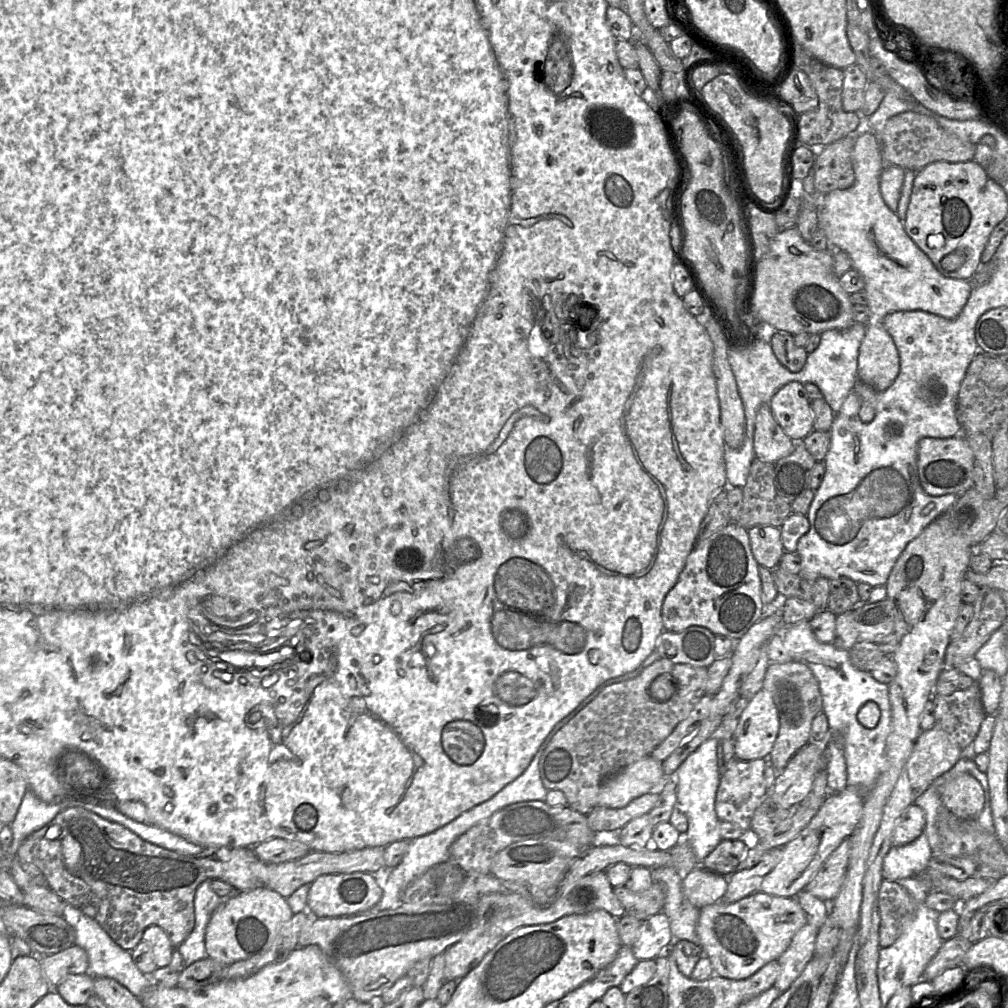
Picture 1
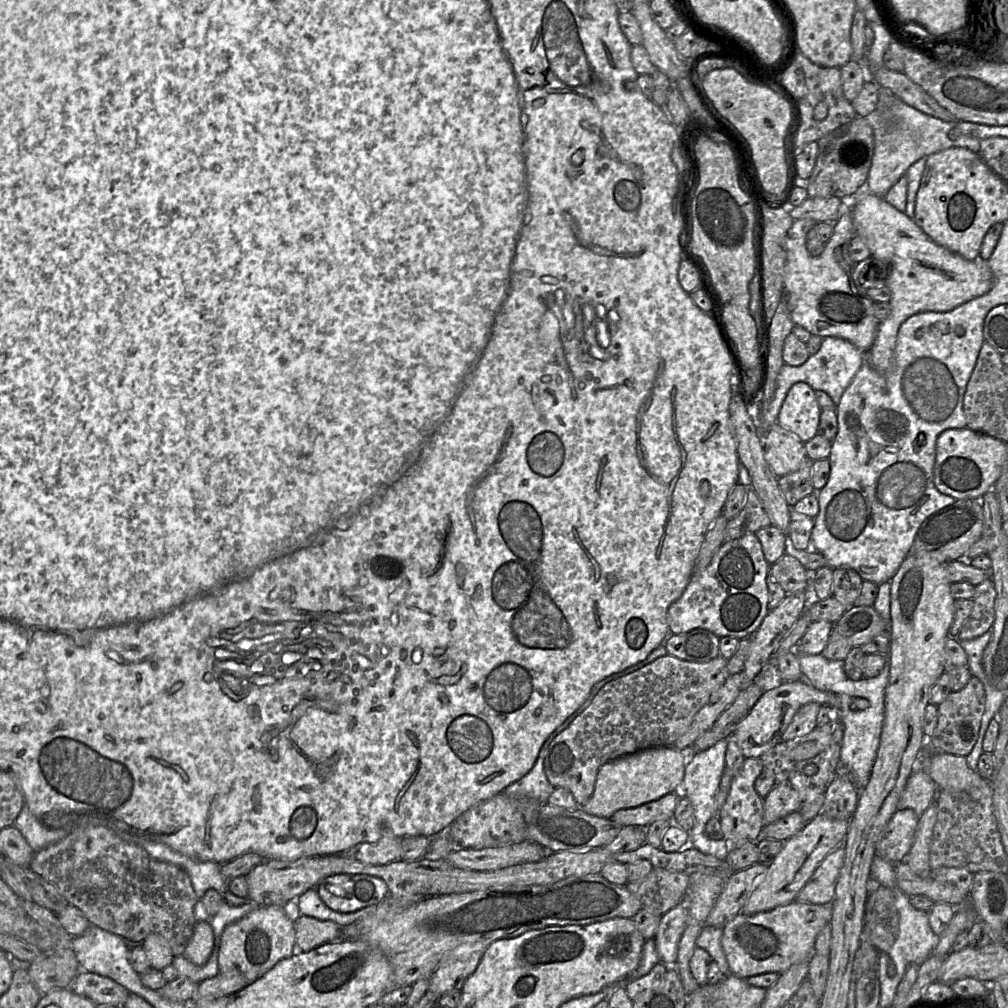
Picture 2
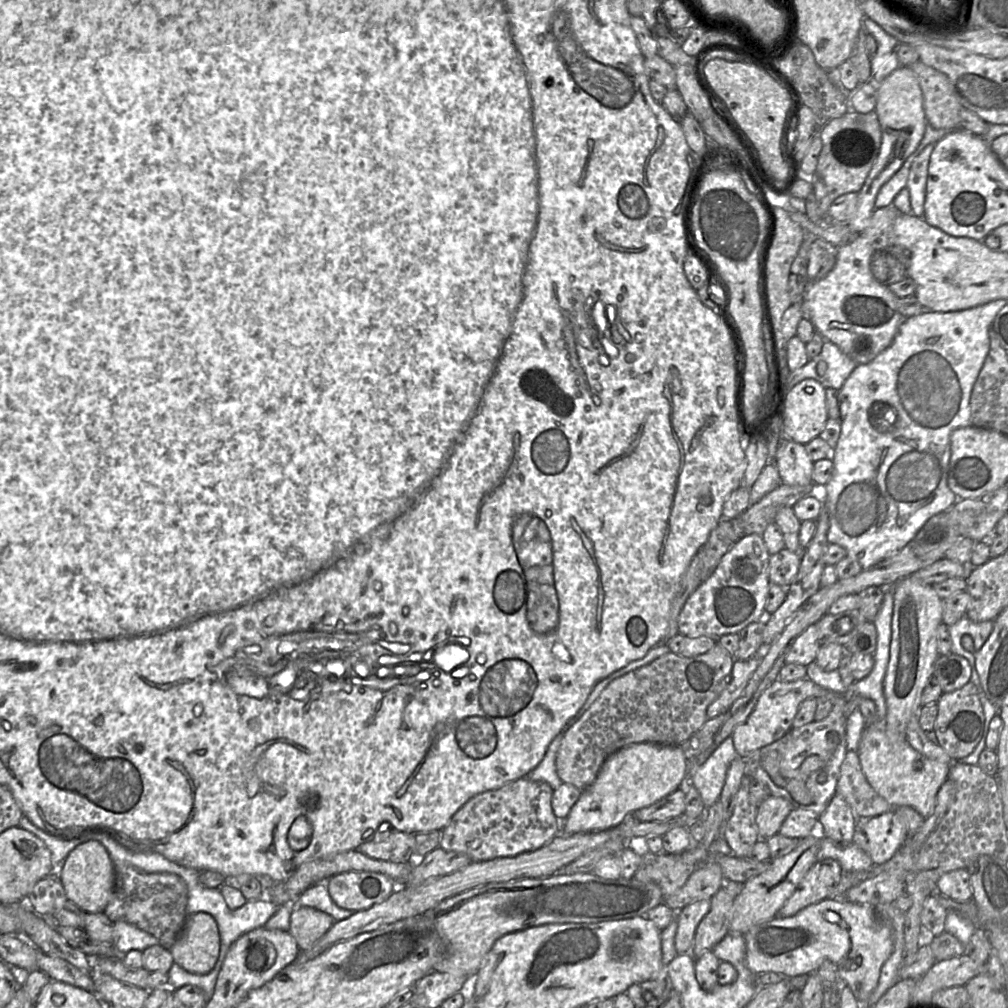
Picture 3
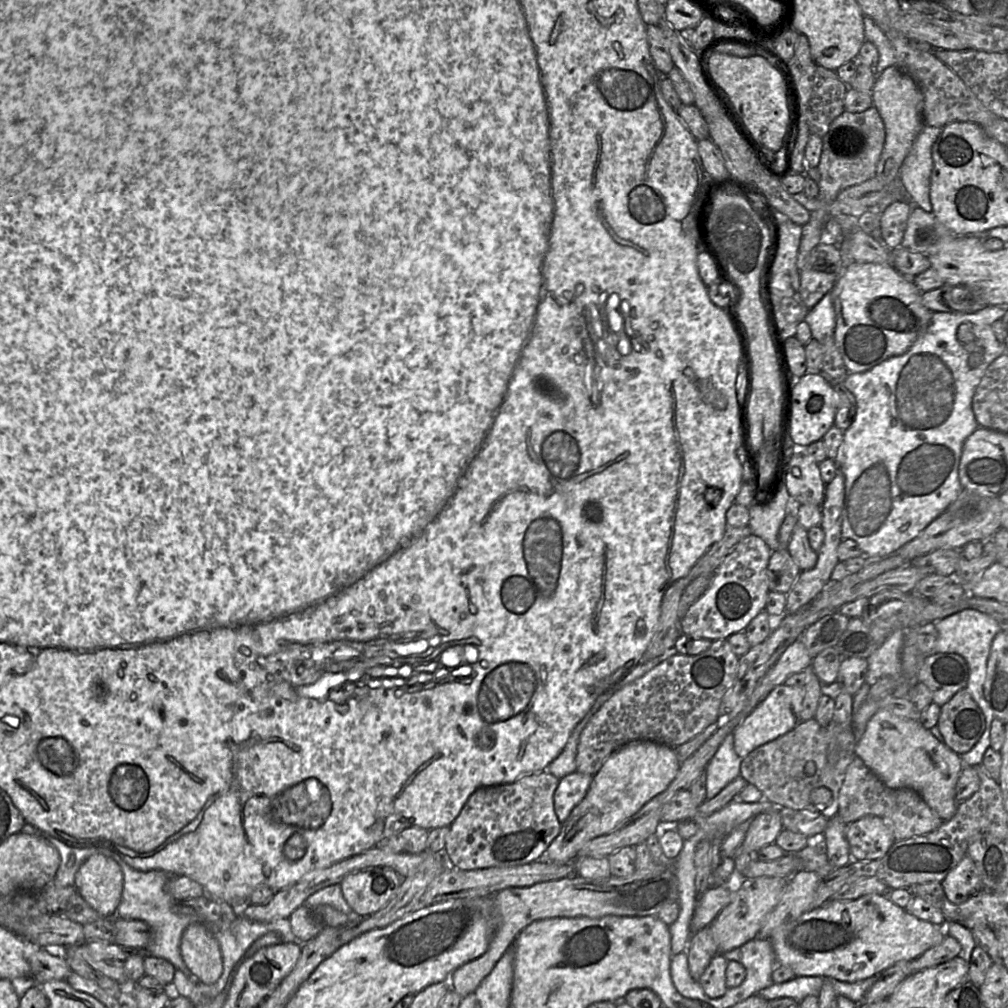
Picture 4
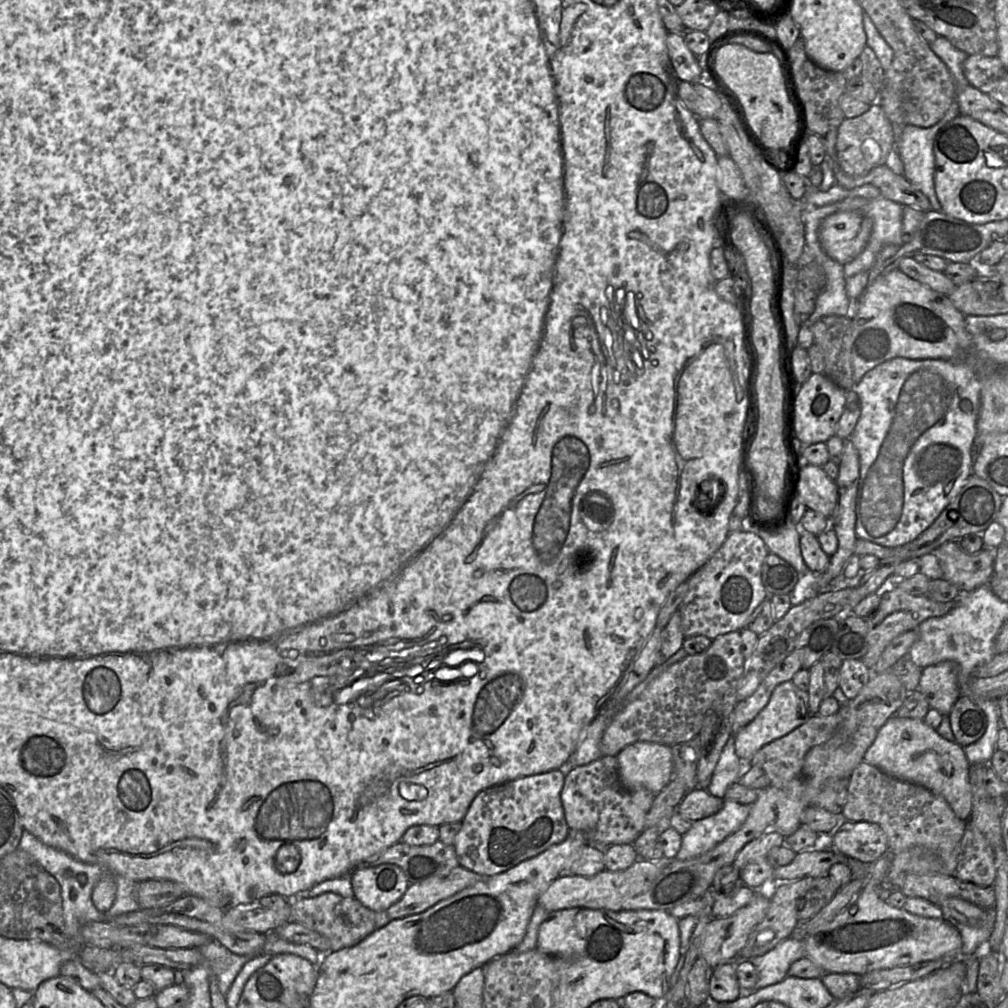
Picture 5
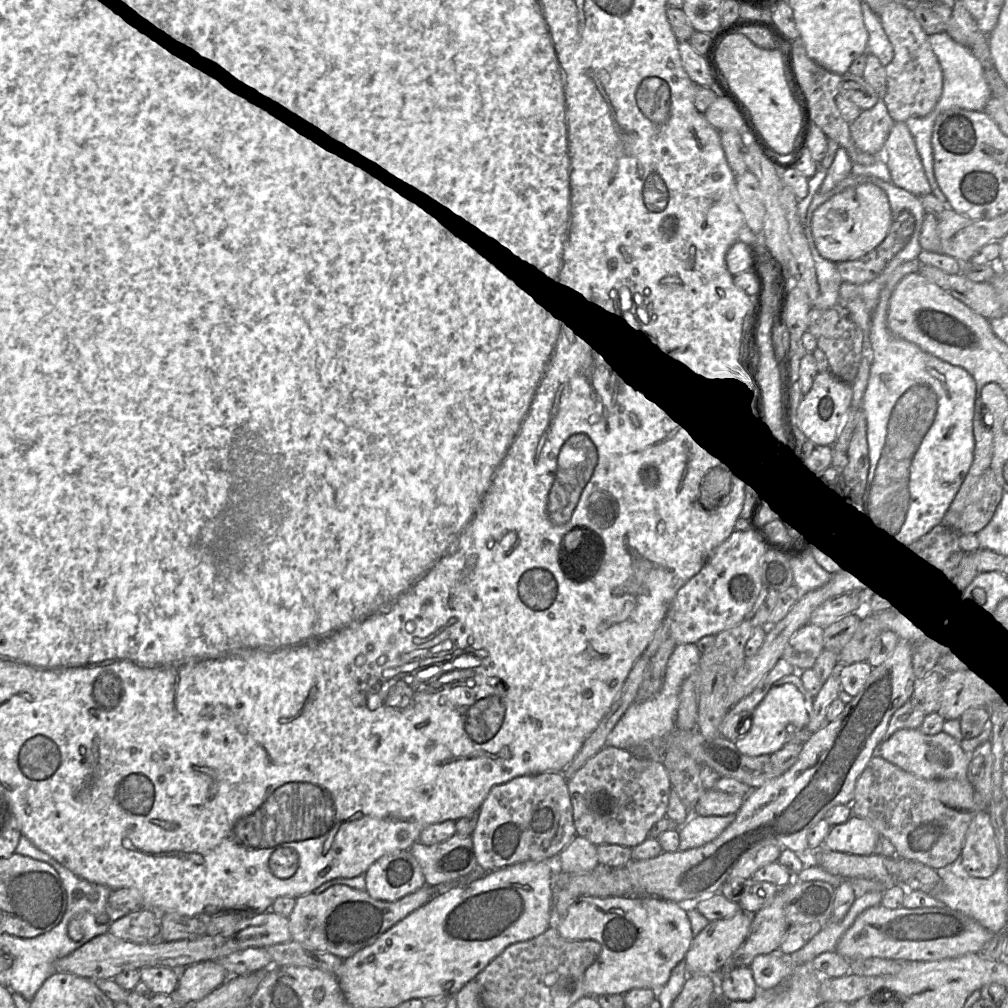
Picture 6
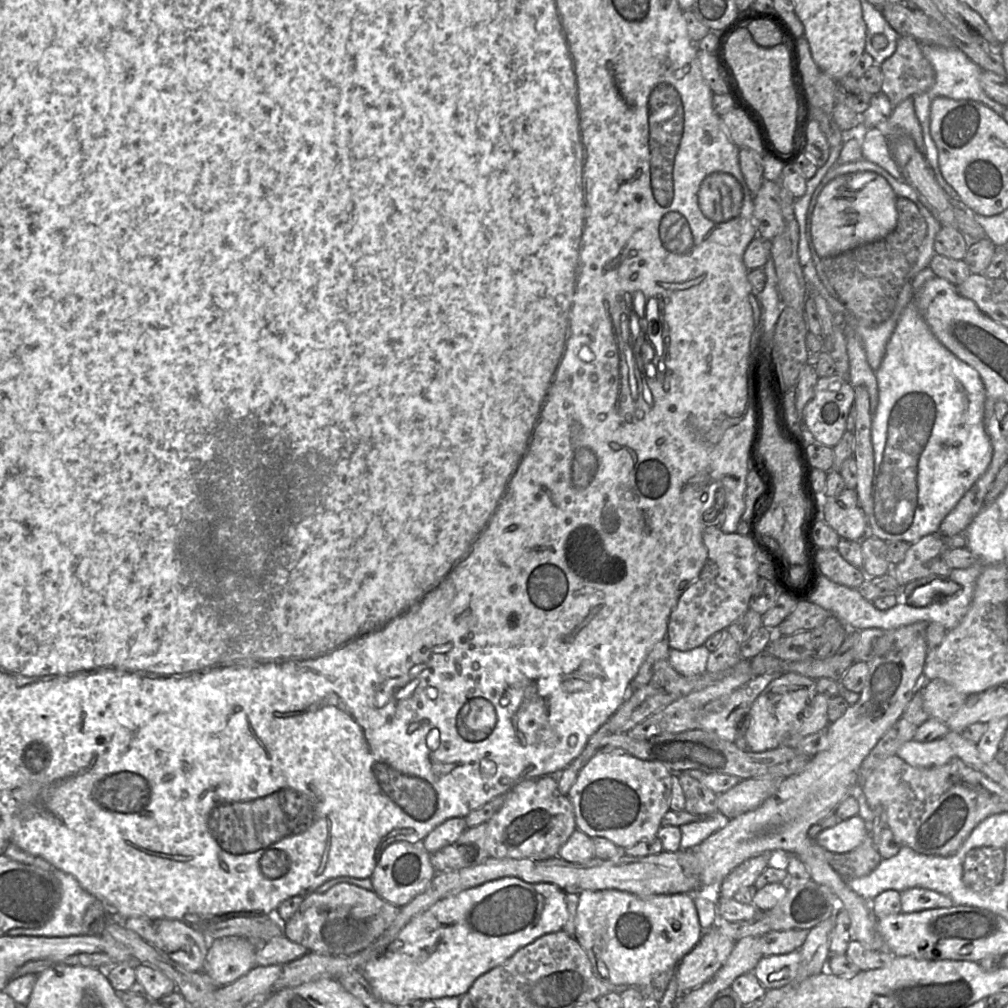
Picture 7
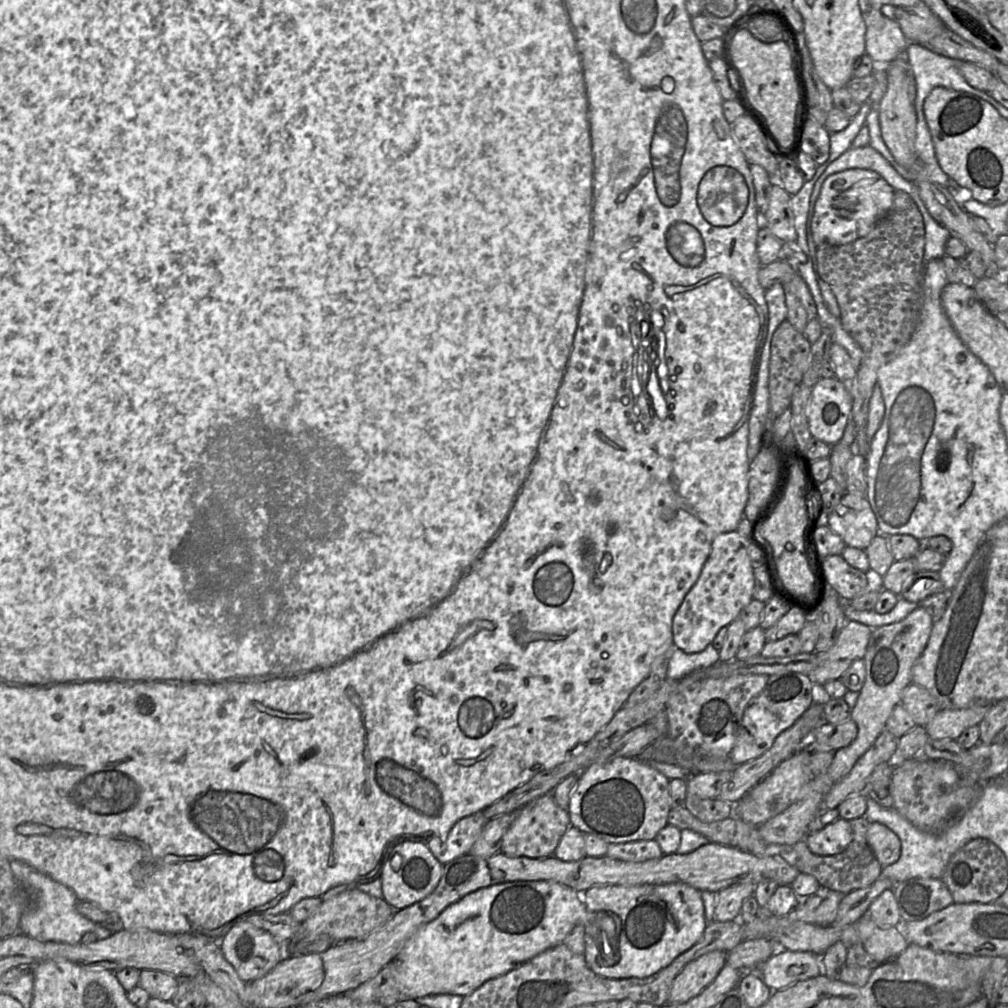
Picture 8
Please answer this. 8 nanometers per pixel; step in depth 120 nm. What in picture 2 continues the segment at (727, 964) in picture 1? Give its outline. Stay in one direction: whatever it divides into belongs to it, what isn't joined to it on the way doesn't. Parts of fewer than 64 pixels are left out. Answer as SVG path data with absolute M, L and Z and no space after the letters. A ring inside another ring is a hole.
M796 900L772 910L754 915L739 913L722 927L722 948L728 963L728 973L746 979L768 972L782 973L792 965L810 961L815 953L818 933L830 925L830 904L811 904Z

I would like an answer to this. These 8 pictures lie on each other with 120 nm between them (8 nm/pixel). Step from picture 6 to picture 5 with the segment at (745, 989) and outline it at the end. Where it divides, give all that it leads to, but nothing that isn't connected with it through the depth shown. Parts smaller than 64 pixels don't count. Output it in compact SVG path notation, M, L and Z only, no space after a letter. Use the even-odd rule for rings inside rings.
M738 961L727 962L713 969L709 982L709 995L716 1002L733 1002L740 997L741 989L737 980Z

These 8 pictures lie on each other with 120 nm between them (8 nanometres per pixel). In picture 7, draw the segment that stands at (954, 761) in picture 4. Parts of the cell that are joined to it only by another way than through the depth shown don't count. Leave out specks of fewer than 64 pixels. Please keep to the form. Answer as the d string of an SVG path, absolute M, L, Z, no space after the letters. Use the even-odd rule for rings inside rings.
M945 738L931 742L910 740L902 744L895 755L913 767L932 768L942 766L955 757Z

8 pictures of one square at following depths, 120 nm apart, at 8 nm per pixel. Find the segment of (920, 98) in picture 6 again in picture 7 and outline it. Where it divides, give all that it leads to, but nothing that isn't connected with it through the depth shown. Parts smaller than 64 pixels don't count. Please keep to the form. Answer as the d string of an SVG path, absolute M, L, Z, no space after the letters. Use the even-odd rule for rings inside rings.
M899 36L895 52L880 66L883 82L881 91L888 97L893 107L907 98L923 94L932 88L935 72L921 50L921 44L909 36Z

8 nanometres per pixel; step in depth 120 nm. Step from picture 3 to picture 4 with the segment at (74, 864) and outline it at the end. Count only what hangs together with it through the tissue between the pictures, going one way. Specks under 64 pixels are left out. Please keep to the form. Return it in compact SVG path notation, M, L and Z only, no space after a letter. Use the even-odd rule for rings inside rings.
M93 854L78 869L74 887L101 916L114 917L122 897L123 873L112 857Z

